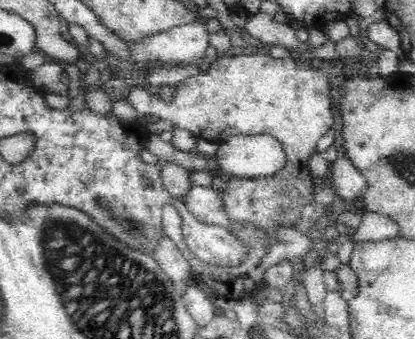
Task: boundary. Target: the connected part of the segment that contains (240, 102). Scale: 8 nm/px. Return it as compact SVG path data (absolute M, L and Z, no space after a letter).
M245 51L238 55L225 55L217 58L205 67L202 73L188 77L176 89L172 101L163 101L156 95L156 91L147 90L139 85L128 93L127 101L136 109L139 115L155 116L157 121L172 121L174 127L188 129L198 138L220 143L232 135L260 135L270 134L284 146L288 162L284 170L274 175L257 178L230 177L225 181L226 187L220 194L224 200L224 210L235 224L252 224L260 228L270 238L270 248L273 245L274 231L279 226L292 227L299 221L300 212L305 205L313 203L314 188L312 174L308 168L310 155L316 151L316 144L323 135L326 135L334 119L332 116L331 91L328 83L328 72L316 69L311 65L298 64L291 56L285 59L275 59L266 53Z

